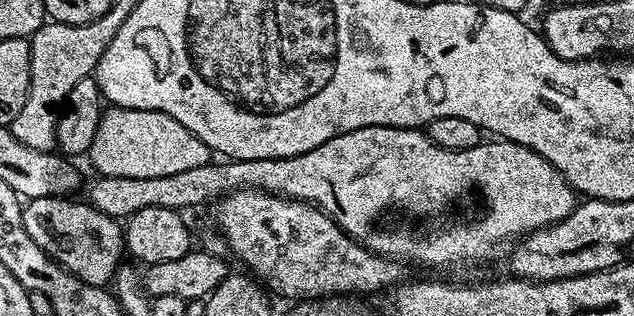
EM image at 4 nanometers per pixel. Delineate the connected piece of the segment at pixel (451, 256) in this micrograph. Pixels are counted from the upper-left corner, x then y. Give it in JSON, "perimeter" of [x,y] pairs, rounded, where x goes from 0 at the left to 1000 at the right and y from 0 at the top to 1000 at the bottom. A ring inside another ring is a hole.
{"perimeter":[[[580,399],[568,411],[555,411],[549,424],[536,424],[511,462],[498,462],[498,475],[486,475],[472,494],[461,500],[442,500],[440,506],[364,506],[361,513],[333,513],[315,528],[303,528],[300,538],[284,541],[279,551],[254,554],[252,563],[189,563],[188,557],[158,557],[139,601],[137,642],[161,674],[170,677],[185,696],[196,696],[207,677],[232,661],[233,652],[252,652],[254,658],[271,658],[276,665],[295,665],[303,652],[319,646],[333,633],[349,630],[366,604],[380,595],[405,595],[415,608],[426,608],[431,620],[450,620],[453,633],[478,633],[481,646],[505,661],[513,684],[521,684],[530,706],[547,734],[549,744],[573,785],[591,797],[596,810],[607,810],[612,823],[626,823],[642,842],[661,835],[666,848],[703,848],[708,835],[741,835],[746,823],[770,823],[779,794],[797,766],[803,747],[822,753],[833,734],[844,734],[849,722],[863,722],[868,709],[883,703],[896,690],[896,677],[909,655],[909,611],[905,592],[852,487],[833,475],[819,456],[809,456],[806,443],[790,437],[774,440],[771,449],[752,456],[744,475],[700,475],[688,462],[670,415],[656,405],[614,405],[612,399]]]}

